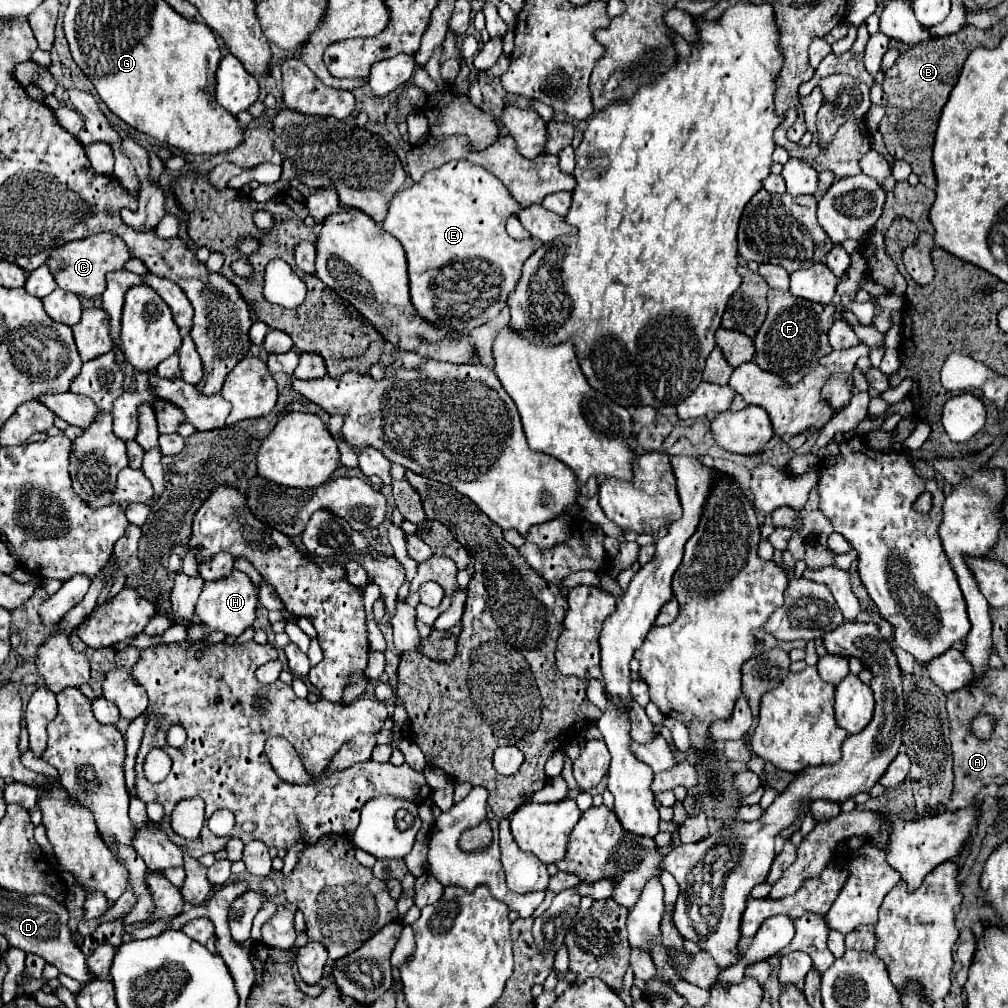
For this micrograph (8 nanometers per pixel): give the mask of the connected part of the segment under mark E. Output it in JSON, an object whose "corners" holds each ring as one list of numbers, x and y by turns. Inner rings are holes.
{"corners":[[464,159,450,161,428,171,422,181,392,197,382,229,394,235,406,249,412,303,420,317,438,327,462,331,476,329,500,313,508,295,516,287,516,281,520,279,522,263,534,251,532,239,516,241,506,233,506,221,514,211,520,211,520,205,510,197,502,181],[484,265,488,265,492,273,500,273,500,285,496,285,496,293,492,293,492,297,476,297,476,293,472,293,472,277,484,277]]}

